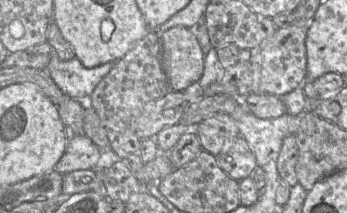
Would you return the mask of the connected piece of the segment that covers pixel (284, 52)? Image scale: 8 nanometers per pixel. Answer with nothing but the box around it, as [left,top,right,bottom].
[250,23,308,96]

